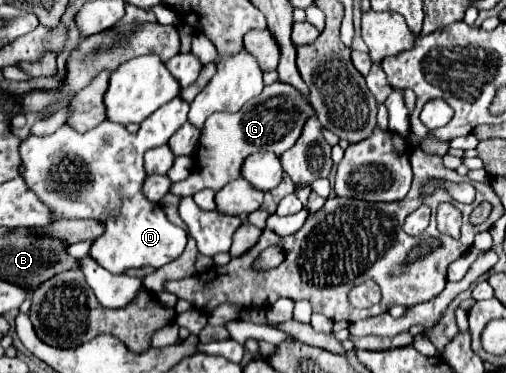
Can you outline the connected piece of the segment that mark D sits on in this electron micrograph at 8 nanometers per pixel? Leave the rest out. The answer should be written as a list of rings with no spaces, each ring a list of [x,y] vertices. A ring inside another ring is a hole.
[[[176,96],[172,102],[164,104],[160,110],[150,114],[142,124],[136,134],[130,134],[124,126],[112,124],[104,120],[100,126],[80,134],[72,130],[70,126],[58,128],[50,136],[34,136],[30,134],[26,140],[20,144],[20,158],[22,158],[22,178],[26,186],[40,198],[44,206],[48,206],[54,222],[58,220],[74,220],[74,218],[92,218],[100,224],[104,224],[104,234],[98,236],[92,246],[90,246],[90,258],[96,260],[102,268],[106,268],[112,274],[126,274],[130,268],[142,268],[142,266],[152,266],[160,268],[174,258],[178,258],[186,246],[186,230],[174,226],[160,204],[148,200],[142,192],[146,172],[144,172],[144,152],[150,148],[156,148],[160,144],[166,144],[170,136],[186,122],[190,104]]]

